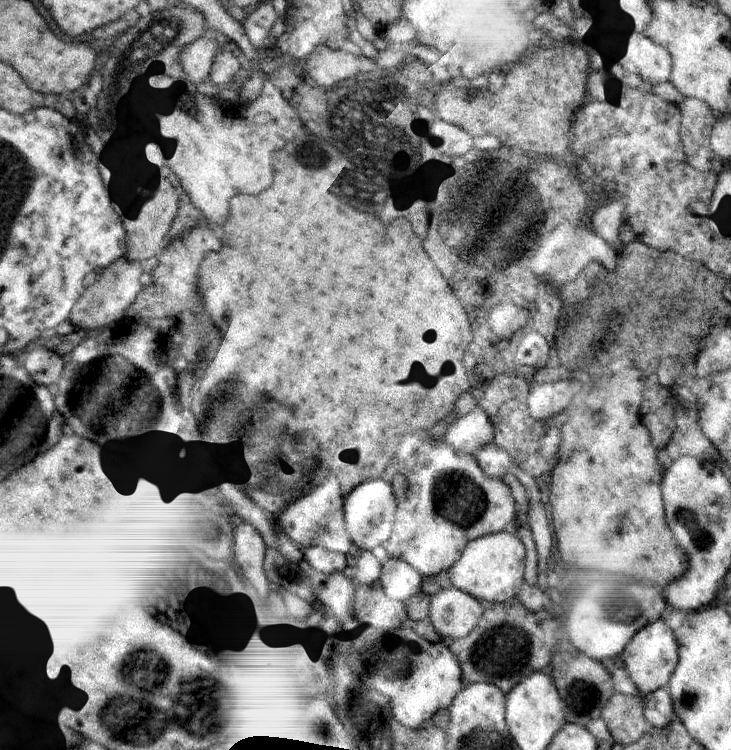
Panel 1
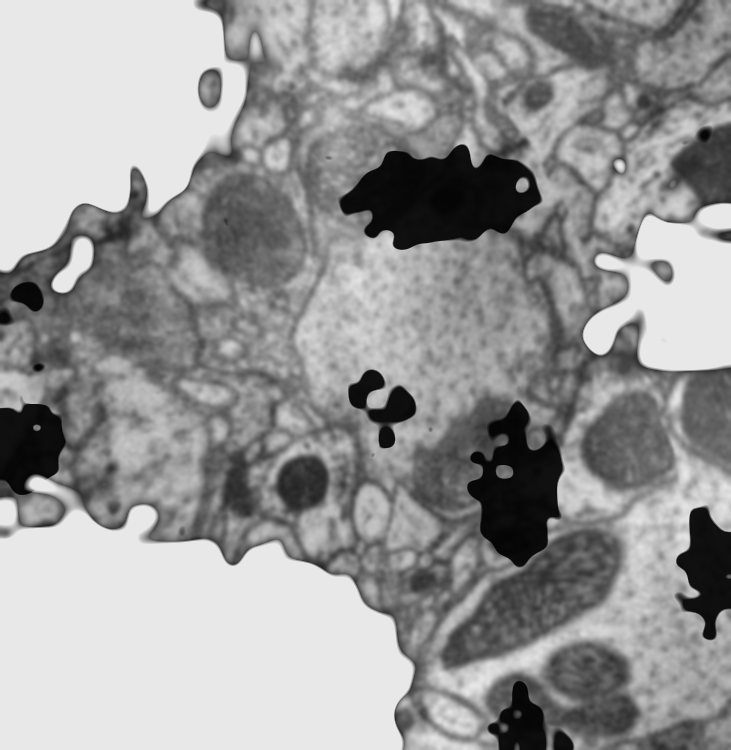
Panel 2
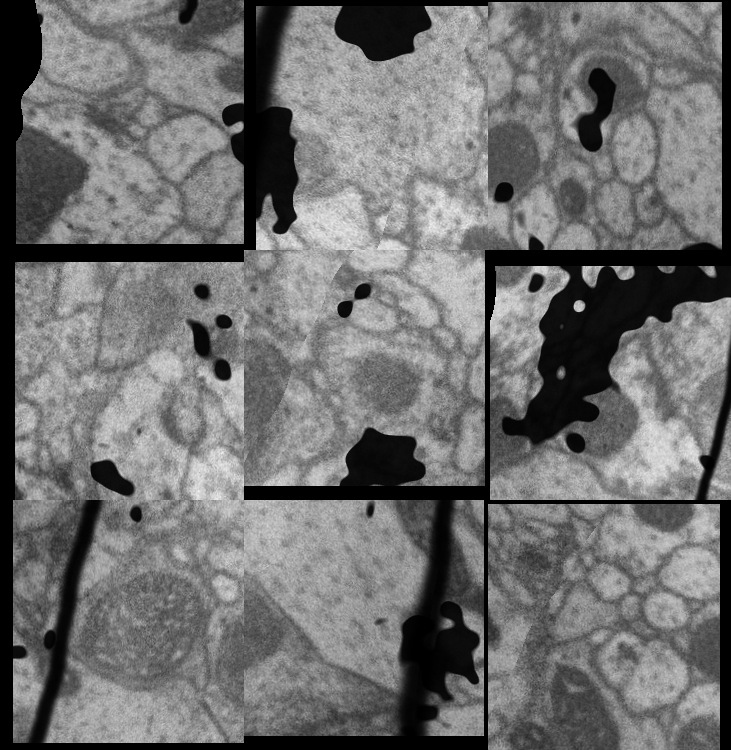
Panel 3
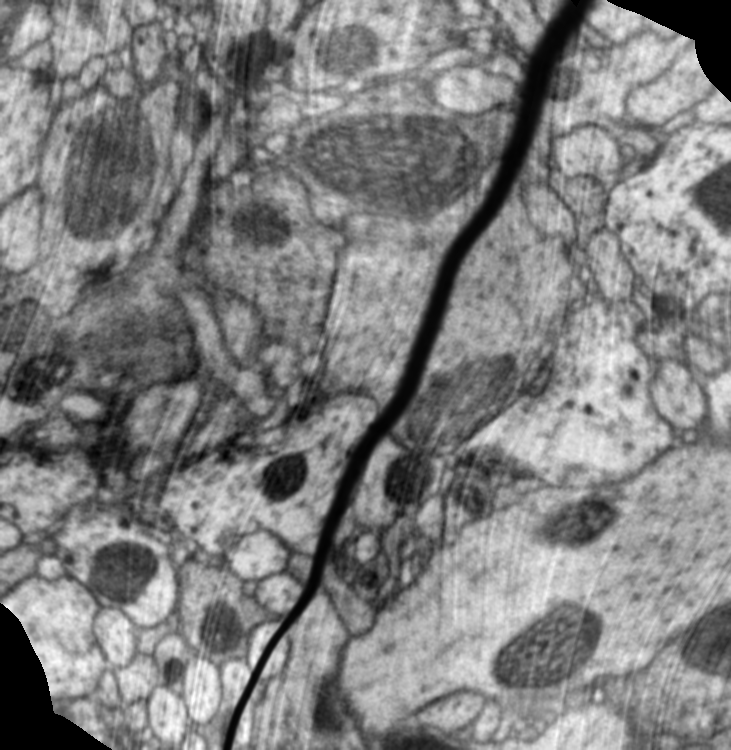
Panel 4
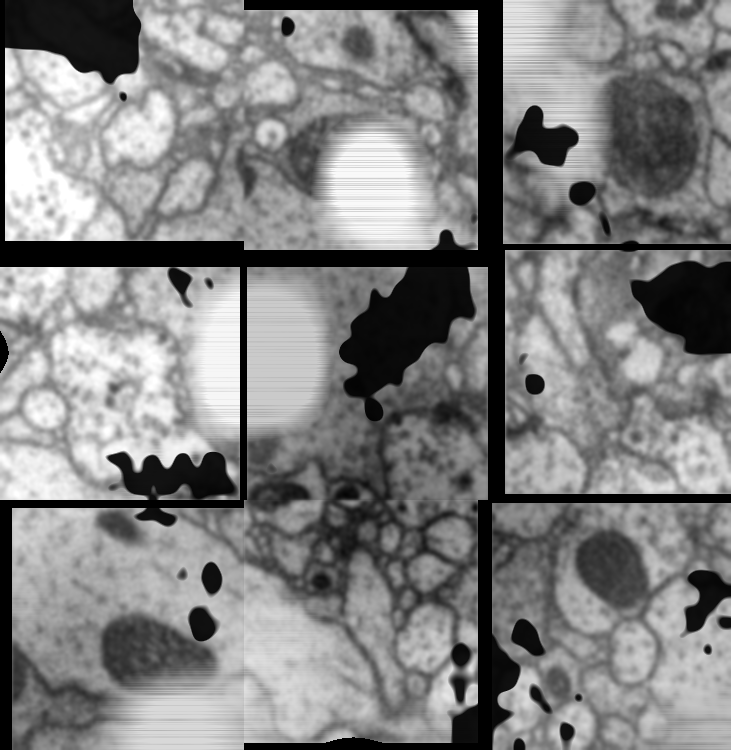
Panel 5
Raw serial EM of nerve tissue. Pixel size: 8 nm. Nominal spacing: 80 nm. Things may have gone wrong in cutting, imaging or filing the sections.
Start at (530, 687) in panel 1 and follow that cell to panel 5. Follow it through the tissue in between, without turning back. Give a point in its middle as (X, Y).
(518, 698)

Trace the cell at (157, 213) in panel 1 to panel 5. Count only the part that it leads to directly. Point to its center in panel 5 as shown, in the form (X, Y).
(134, 191)

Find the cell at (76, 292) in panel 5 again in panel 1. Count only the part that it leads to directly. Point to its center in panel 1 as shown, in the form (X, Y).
(103, 302)

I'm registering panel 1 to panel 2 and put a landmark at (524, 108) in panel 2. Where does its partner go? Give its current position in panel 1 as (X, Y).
(193, 109)

